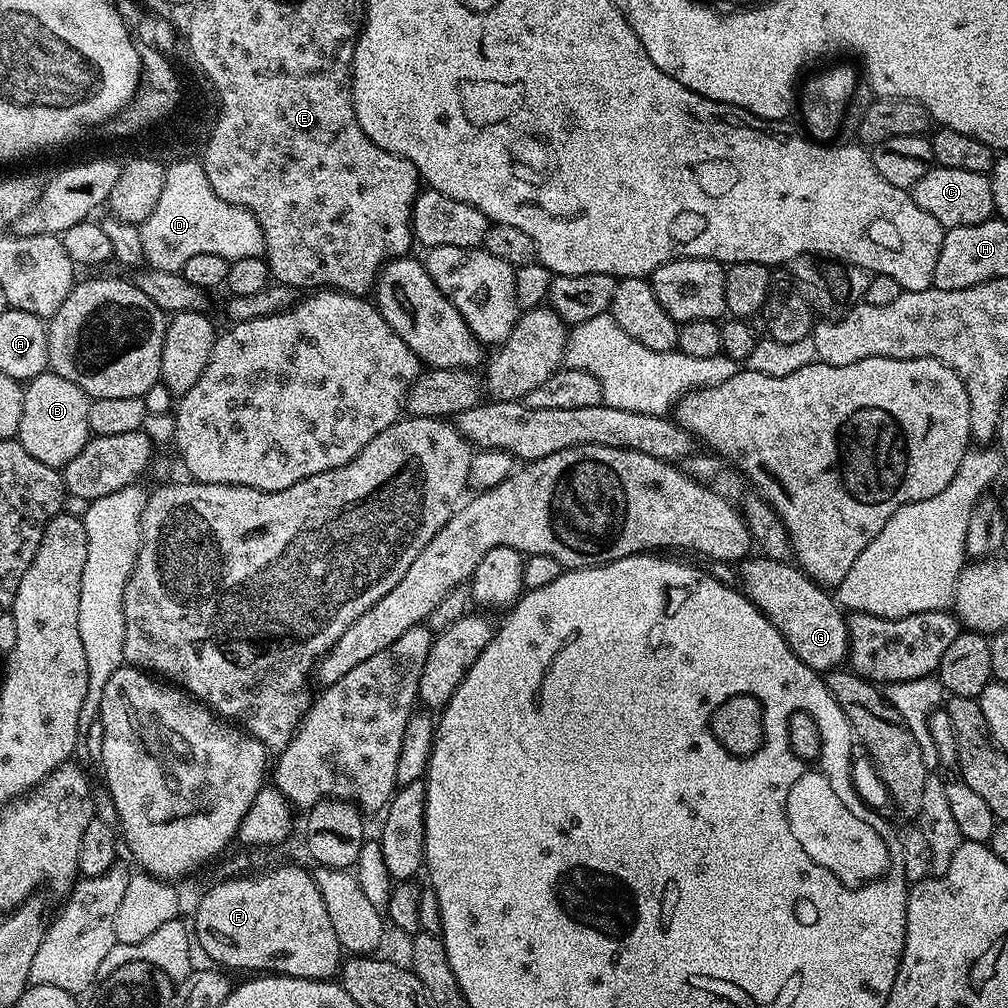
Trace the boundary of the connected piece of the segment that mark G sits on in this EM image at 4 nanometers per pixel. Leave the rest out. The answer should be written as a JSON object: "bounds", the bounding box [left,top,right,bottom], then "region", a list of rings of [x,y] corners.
{"bounds":[738,554,848,674],"region":[[[756,554],[745,559],[739,565],[738,571],[742,577],[742,591],[748,597],[748,601],[754,606],[758,606],[760,613],[776,627],[778,634],[782,634],[782,638],[786,638],[790,650],[794,650],[794,654],[798,654],[798,658],[802,658],[802,662],[806,662],[806,666],[810,666],[810,670],[827,674],[839,669],[847,661],[848,622],[845,613],[835,599],[815,580],[804,575],[795,563],[770,560],[763,554]]]}

